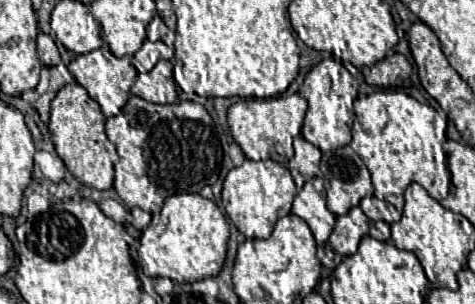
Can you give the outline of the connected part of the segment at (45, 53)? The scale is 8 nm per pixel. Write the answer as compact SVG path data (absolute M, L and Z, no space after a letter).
M43 32L37 38L37 54L45 66L57 66L61 62L59 50L57 50L53 38L49 34L43 34Z

